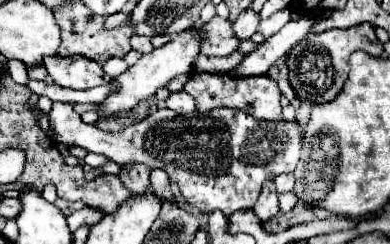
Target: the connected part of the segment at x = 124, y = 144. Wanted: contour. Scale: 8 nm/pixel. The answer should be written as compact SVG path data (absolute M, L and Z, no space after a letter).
M54 102L50 110L50 126L54 142L82 146L88 152L102 154L118 164L140 162L150 168L164 168L174 180L190 206L200 212L222 210L224 216L240 208L252 208L260 196L262 184L284 172L294 172L300 160L300 126L296 122L258 122L242 110L210 110L186 116L164 108L142 122L120 132L104 132L82 122L80 114L62 102Z

